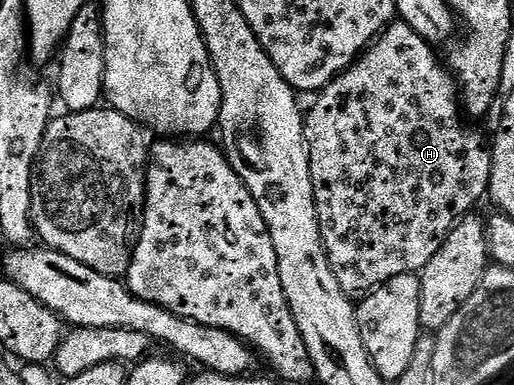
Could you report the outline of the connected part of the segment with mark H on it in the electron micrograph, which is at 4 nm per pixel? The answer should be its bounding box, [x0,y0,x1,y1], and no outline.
[304,20,493,296]

